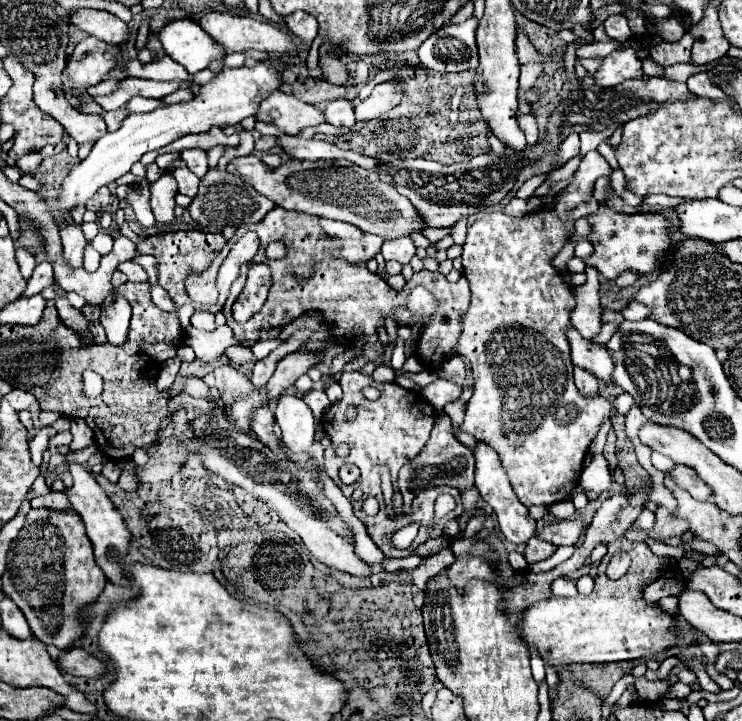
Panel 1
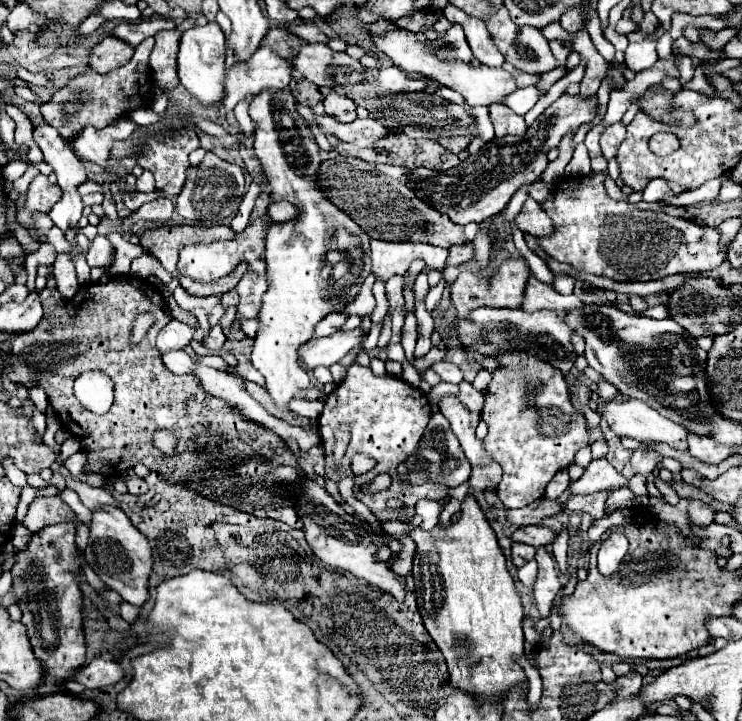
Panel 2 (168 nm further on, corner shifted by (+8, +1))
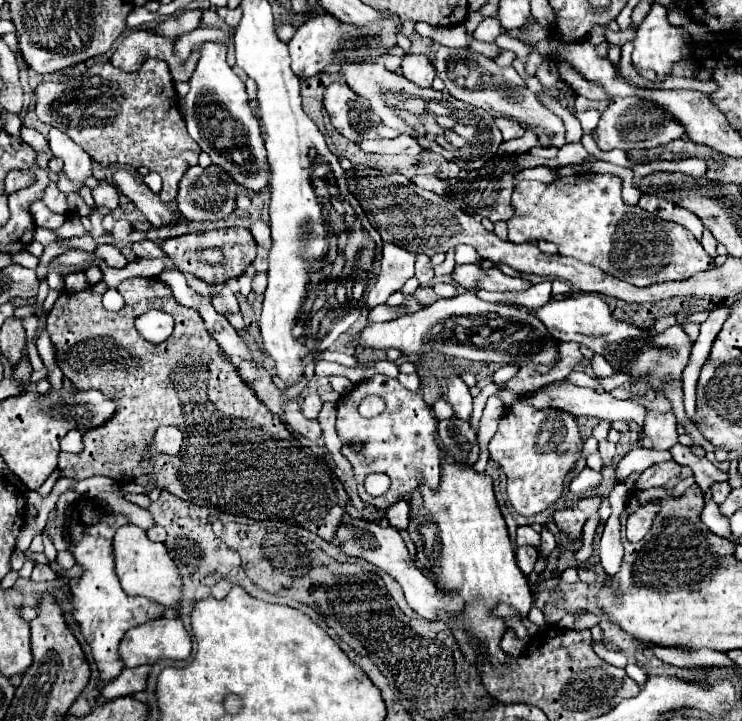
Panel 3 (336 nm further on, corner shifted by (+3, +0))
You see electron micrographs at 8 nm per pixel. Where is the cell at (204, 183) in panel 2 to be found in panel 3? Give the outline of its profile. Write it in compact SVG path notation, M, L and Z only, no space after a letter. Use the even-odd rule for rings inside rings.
M192 166L186 170L186 174L180 180L180 188L178 188L178 210L182 210L182 216L186 220L220 220L224 216L228 216L234 206L236 206L236 184L234 180L222 172L218 166Z

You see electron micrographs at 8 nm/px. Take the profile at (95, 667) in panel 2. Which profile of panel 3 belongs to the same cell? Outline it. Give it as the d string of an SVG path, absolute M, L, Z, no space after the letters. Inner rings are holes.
M138 666L138 668L124 668L124 672L108 682L102 690L102 696L106 700L114 700L120 696L132 696L142 690L146 690L146 678L150 674L150 666Z

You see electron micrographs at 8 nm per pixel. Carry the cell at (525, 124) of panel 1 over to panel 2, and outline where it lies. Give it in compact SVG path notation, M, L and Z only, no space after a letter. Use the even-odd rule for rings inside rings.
M491 105L489 107L491 121L495 125L495 137L503 135L523 135L527 131L527 123L521 115L515 115L505 105Z

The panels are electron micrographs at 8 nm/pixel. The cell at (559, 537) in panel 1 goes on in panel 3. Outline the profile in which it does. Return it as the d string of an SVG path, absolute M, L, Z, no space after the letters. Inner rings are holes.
M520 526L518 528L518 536L516 536L516 544L530 544L530 546L538 546L540 544L540 534L536 530L532 530L530 526Z

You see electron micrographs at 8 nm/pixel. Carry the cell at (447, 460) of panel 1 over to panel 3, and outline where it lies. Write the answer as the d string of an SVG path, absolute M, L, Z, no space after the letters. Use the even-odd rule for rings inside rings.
M448 418L438 422L438 436L442 450L452 454L458 462L474 466L480 456L480 446L476 432L470 428L468 422L458 418Z

